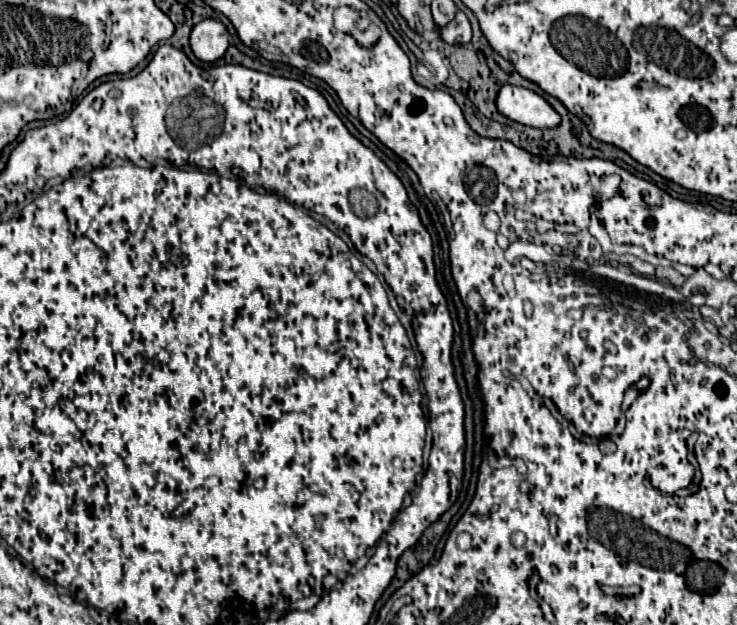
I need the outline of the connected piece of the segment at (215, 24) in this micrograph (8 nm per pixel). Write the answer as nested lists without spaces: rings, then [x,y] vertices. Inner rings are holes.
[[[214,18],[202,20],[192,28],[190,48],[194,56],[202,62],[216,62],[224,56],[228,48],[228,32],[226,26]]]

